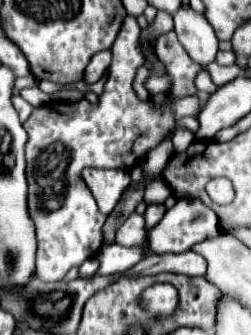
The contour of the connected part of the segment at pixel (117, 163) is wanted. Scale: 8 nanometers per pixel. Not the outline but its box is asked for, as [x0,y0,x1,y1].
[24,17,174,281]

